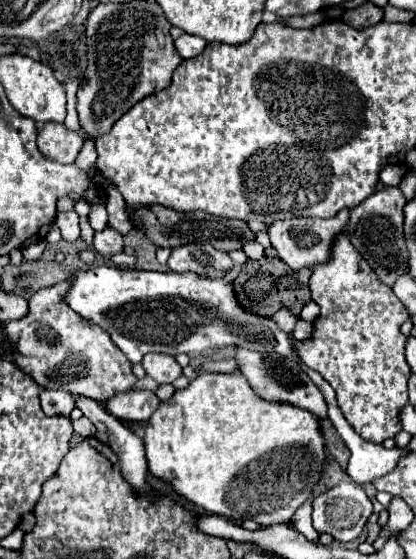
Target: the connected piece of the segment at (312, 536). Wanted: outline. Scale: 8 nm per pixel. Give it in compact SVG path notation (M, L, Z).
M308 499L304 505L298 507L298 511L296 511L294 517L292 517L292 525L294 525L308 541L318 541L318 531L312 527L310 513L312 513L312 499Z

